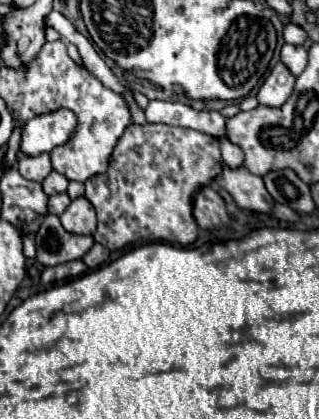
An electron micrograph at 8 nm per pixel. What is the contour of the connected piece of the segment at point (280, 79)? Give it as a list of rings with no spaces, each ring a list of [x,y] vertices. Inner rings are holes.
[[[277,62],[275,68],[269,72],[265,82],[257,92],[257,100],[263,106],[281,106],[291,96],[295,86],[295,76],[287,70],[285,64]]]

